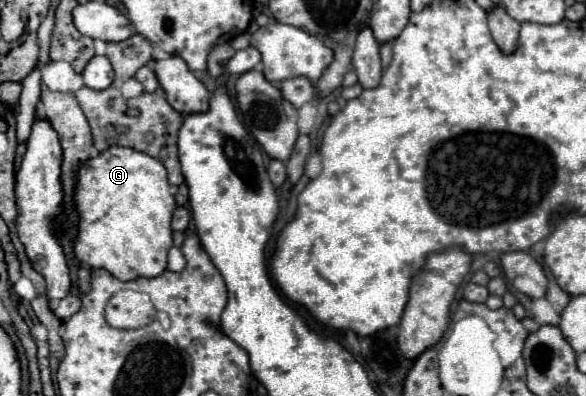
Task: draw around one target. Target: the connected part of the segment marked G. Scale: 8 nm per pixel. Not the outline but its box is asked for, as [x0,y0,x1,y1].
[73,146,175,280]

